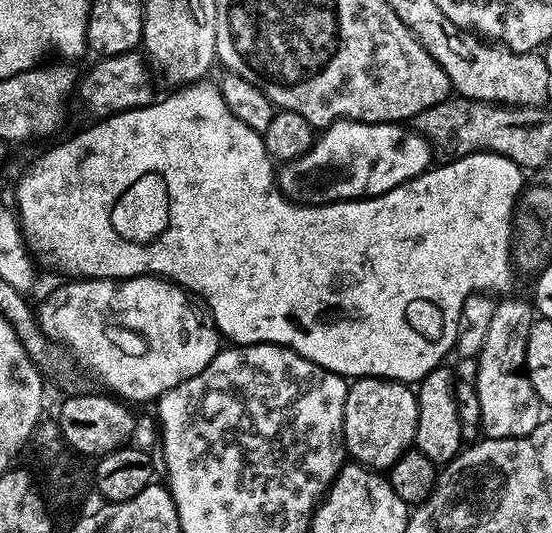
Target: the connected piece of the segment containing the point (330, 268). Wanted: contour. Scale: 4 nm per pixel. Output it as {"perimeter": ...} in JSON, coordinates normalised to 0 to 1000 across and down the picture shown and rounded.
{"perimeter":[[[364,150],[359,154],[342,154],[341,159],[330,161],[310,171],[313,176],[306,184],[292,188],[277,188],[270,199],[254,199],[248,206],[225,206],[217,214],[199,214],[194,221],[168,227],[168,236],[161,244],[152,244],[147,251],[138,251],[132,259],[123,259],[118,266],[103,270],[96,281],[87,281],[36,338],[36,351],[29,356],[29,379],[36,385],[33,392],[33,417],[40,426],[43,452],[56,475],[62,478],[63,490],[74,501],[103,499],[112,512],[123,514],[116,518],[136,518],[139,523],[154,522],[248,522],[259,514],[274,514],[277,522],[303,522],[308,529],[317,529],[321,537],[333,538],[342,553],[357,555],[373,572],[384,580],[382,602],[388,606],[393,621],[408,636],[413,634],[415,644],[428,649],[467,649],[484,645],[489,649],[514,649],[533,662],[547,666],[554,675],[562,675],[569,683],[576,683],[585,694],[596,694],[607,702],[614,702],[625,713],[643,713],[647,709],[708,709],[714,717],[730,717],[734,720],[759,719],[763,709],[770,709],[781,694],[792,692],[799,685],[797,679],[813,662],[821,662],[826,645],[826,629],[832,623],[833,582],[839,578],[839,565],[848,555],[864,548],[897,548],[895,544],[920,544],[928,537],[928,507],[931,508],[929,467],[931,467],[931,396],[938,386],[938,373],[944,370],[946,358],[951,355],[953,332],[951,321],[931,300],[924,300],[908,289],[888,289],[871,285],[868,289],[848,289],[841,296],[821,296],[806,302],[806,311],[795,308],[784,310],[781,315],[759,326],[754,334],[745,334],[739,341],[730,341],[726,349],[714,351],[712,356],[701,356],[697,364],[683,364],[679,371],[647,371],[629,379],[589,379],[585,386],[560,386],[533,379],[525,371],[514,370],[514,362],[507,358],[504,347],[504,326],[496,317],[493,295],[482,285],[475,251],[462,246],[460,240],[449,238],[431,220],[424,218],[417,203],[411,201],[409,188],[404,186],[397,159],[384,150]]]}

